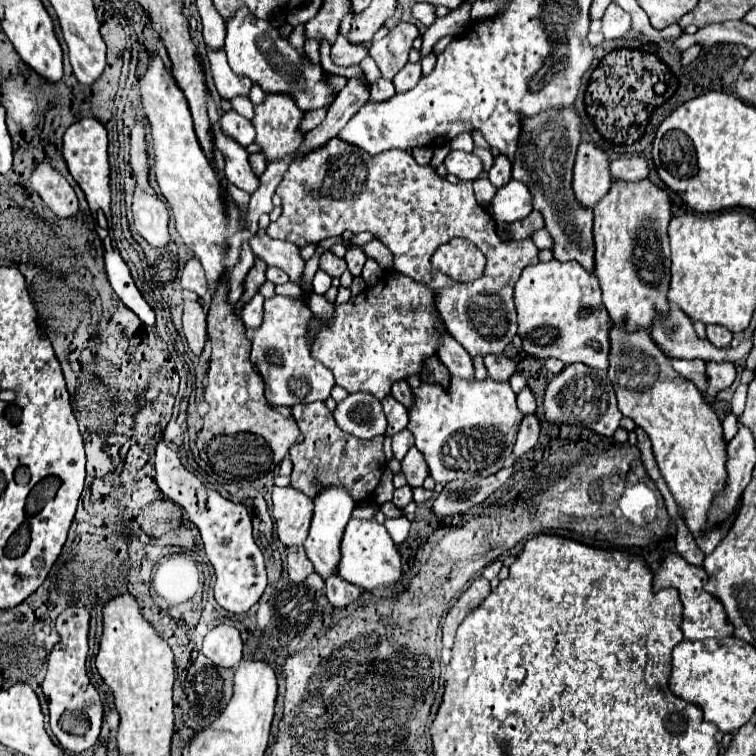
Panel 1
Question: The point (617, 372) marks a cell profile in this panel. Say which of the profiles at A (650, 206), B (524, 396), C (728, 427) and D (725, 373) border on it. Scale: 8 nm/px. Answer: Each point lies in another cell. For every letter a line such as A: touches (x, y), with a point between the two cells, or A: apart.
A: touches (626, 327)
B: apart
C: touches (722, 433)
D: touches (706, 401)

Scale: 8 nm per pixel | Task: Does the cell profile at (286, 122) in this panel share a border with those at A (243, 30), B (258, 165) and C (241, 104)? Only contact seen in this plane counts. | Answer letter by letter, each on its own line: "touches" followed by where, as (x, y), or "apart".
A: touches (289, 98)
B: touches (264, 155)
C: touches (253, 113)

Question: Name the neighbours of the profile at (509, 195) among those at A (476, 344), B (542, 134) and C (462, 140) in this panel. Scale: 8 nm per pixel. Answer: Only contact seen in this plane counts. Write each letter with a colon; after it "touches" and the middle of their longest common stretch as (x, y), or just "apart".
A: touches (491, 215)
B: touches (527, 190)
C: apart

